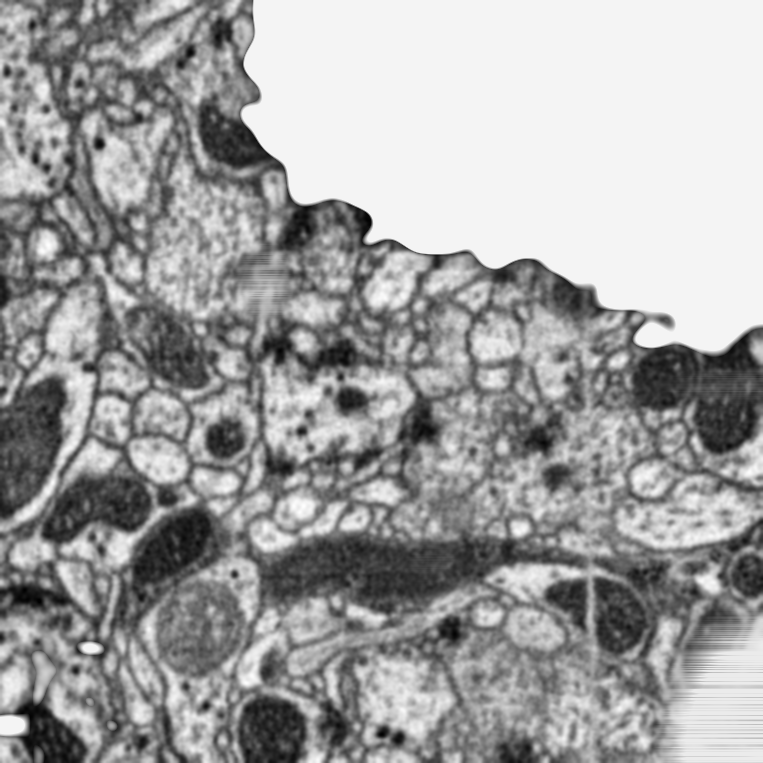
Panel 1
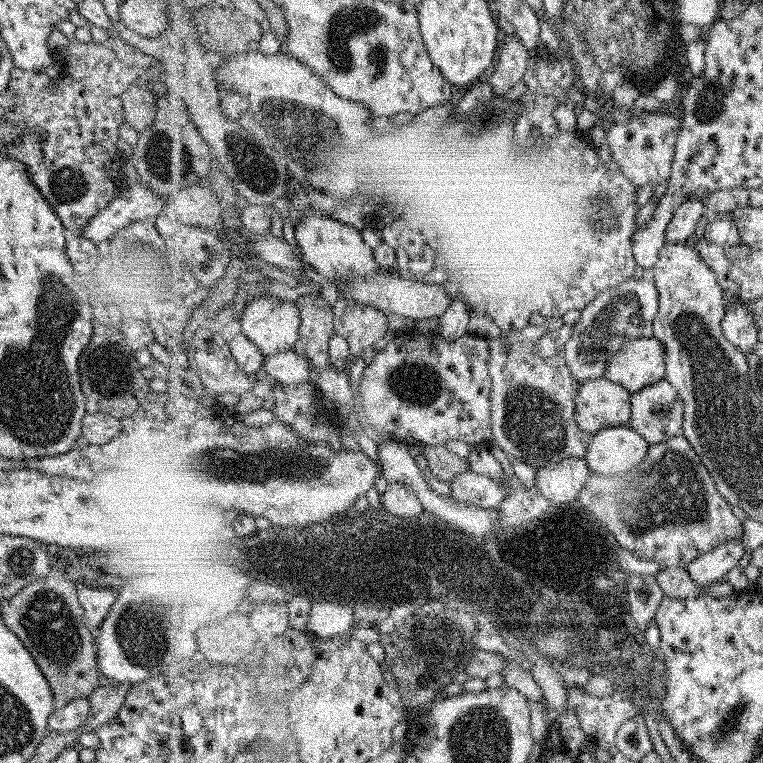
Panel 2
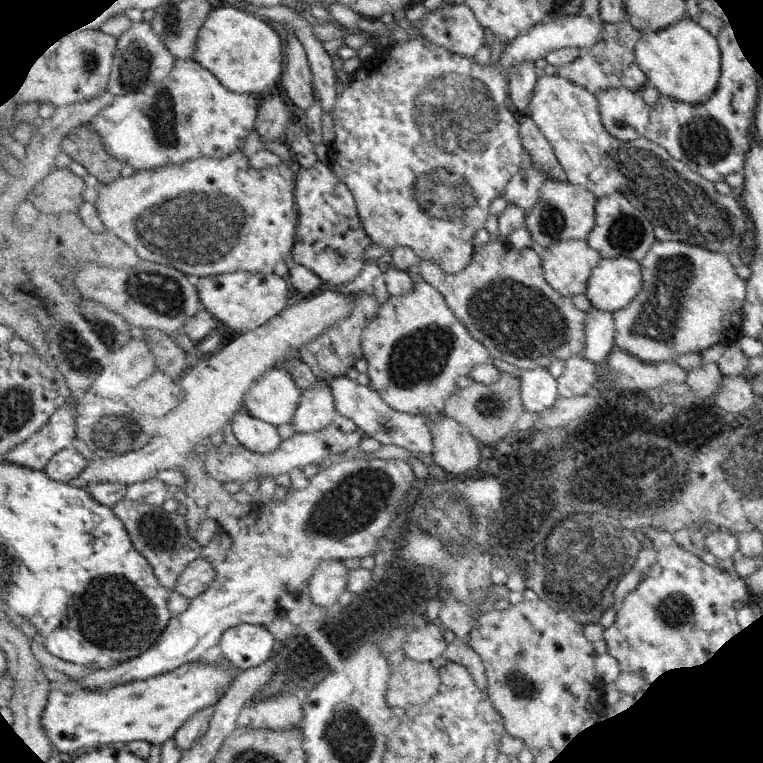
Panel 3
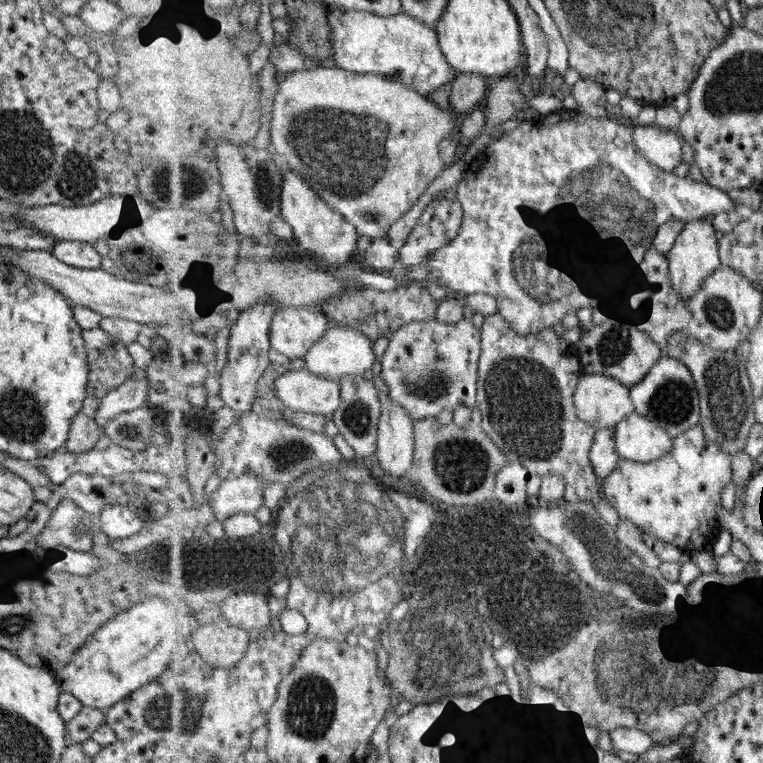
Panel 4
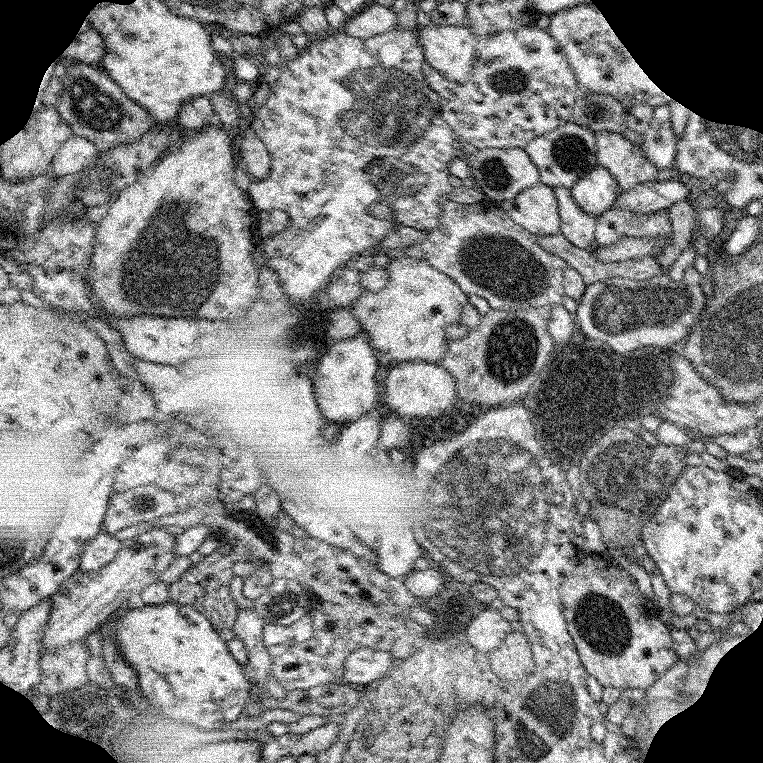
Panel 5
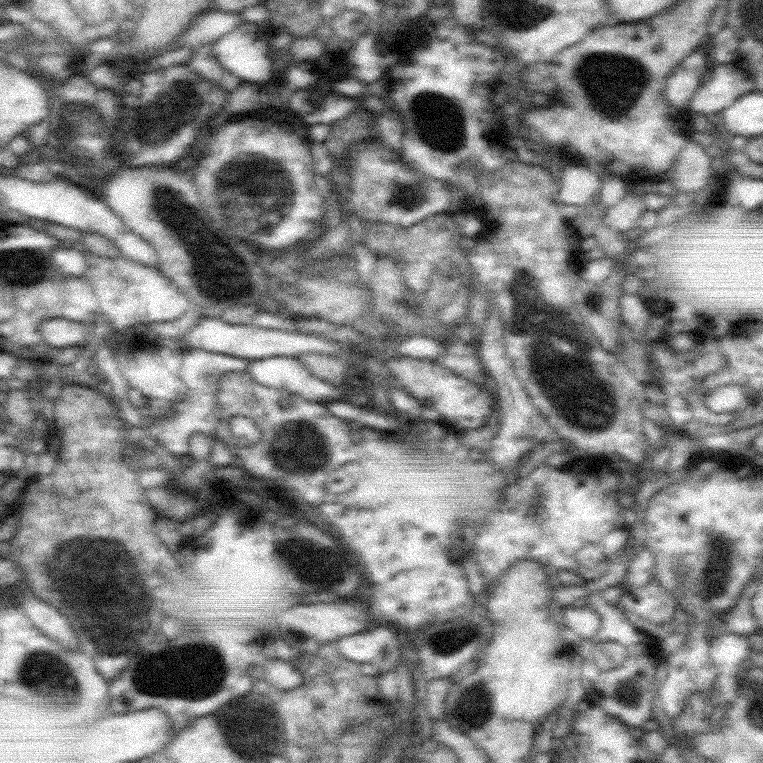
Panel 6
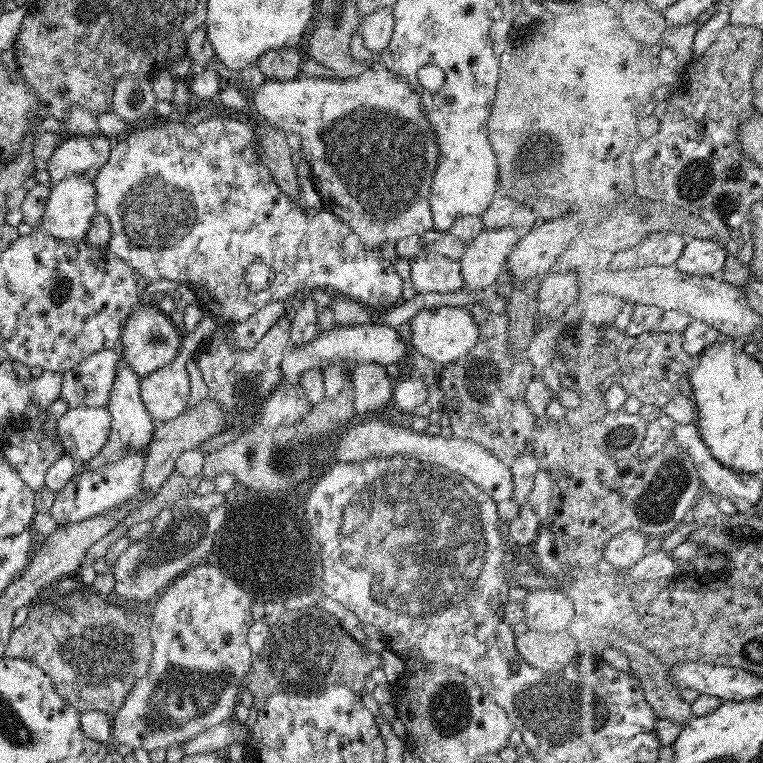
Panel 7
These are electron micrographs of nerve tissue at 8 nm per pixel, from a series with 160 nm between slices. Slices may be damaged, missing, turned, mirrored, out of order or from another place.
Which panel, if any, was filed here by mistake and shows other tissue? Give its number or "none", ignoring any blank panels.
6

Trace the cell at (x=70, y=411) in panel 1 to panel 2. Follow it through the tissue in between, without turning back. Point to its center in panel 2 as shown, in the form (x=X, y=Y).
(x=725, y=419)

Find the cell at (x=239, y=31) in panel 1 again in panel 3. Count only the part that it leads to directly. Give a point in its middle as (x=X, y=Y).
(x=299, y=82)

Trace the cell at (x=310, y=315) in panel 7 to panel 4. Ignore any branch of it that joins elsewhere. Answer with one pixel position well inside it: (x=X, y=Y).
(x=432, y=366)

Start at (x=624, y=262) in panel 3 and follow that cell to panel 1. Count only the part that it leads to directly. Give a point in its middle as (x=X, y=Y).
(x=159, y=460)

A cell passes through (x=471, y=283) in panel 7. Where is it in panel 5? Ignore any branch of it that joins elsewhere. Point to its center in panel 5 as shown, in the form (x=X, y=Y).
(x=175, y=391)

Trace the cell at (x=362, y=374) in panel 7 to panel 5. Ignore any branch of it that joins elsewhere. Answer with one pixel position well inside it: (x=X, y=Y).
(x=412, y=388)

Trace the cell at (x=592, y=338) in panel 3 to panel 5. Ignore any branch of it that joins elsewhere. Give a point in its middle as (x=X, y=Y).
(x=576, y=224)

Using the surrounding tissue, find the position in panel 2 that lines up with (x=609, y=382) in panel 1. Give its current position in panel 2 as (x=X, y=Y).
(x=155, y=374)

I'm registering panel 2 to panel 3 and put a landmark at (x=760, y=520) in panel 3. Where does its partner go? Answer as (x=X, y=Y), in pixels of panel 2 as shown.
(x=600, y=720)

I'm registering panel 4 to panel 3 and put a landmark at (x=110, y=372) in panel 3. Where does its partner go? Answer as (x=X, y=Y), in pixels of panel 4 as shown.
(x=171, y=210)

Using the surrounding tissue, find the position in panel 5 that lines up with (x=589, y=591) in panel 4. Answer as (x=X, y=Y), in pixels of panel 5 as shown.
(x=659, y=343)

